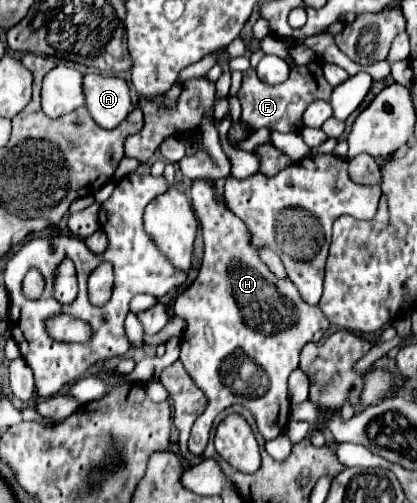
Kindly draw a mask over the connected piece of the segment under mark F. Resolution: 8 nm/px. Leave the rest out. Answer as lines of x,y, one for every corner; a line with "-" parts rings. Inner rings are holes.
312,62
310,66
296,66
290,72
290,78
278,86
268,86
258,77
256,70
250,68
244,72
244,80
242,80
242,88
238,92
238,100
242,104
242,114
240,114
240,122
232,124
228,138
230,144
236,146
238,142
246,140
252,132
256,132
258,128
270,128
276,132
298,132
304,122
302,122
302,114
308,108
308,104
316,102
316,100
330,100
332,94
332,86
324,80
324,76
320,74
320,62

